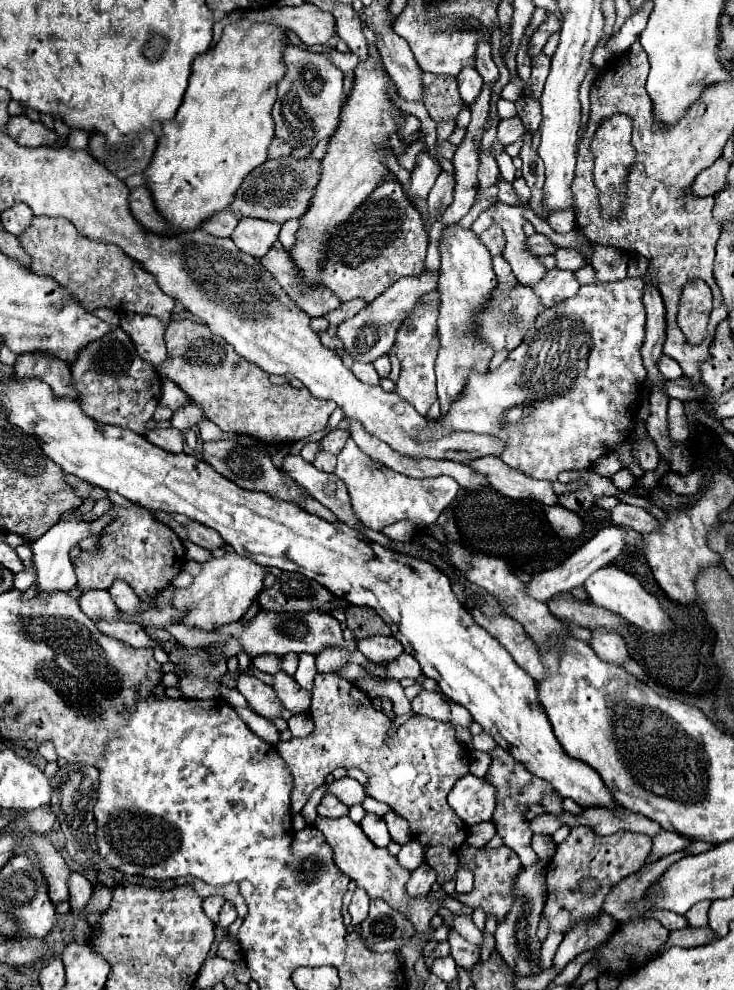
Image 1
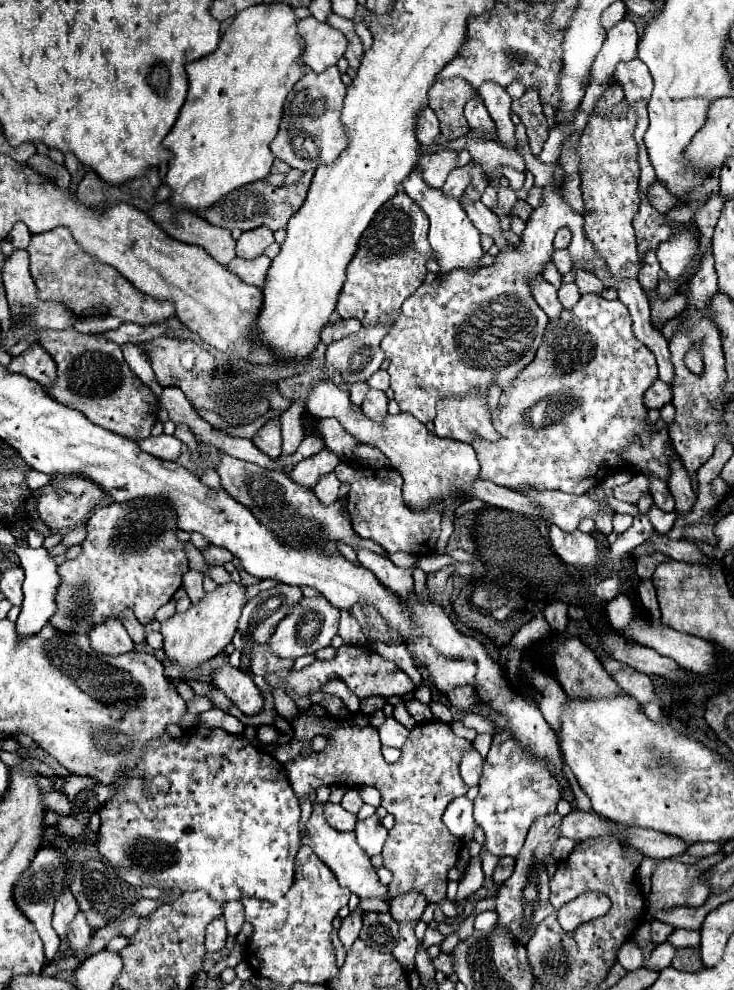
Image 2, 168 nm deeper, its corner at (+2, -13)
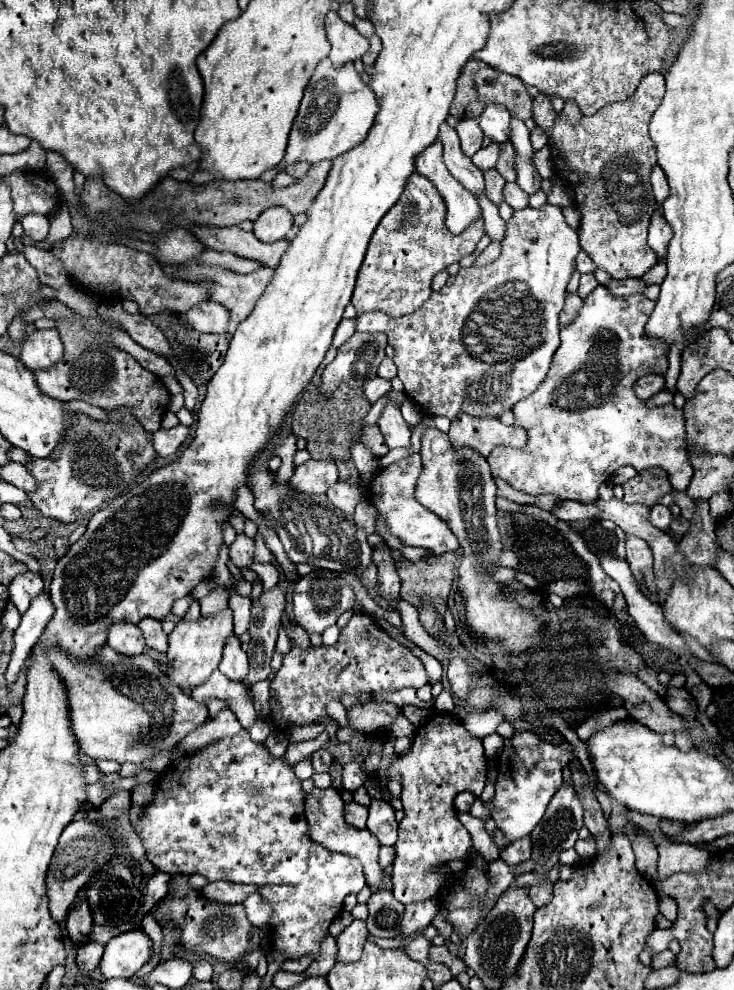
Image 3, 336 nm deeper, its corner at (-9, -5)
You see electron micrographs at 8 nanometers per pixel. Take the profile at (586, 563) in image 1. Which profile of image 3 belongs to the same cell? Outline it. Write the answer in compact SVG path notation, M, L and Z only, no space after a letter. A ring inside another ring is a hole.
M656 504L652 506L652 512L650 512L650 522L660 528L660 530L668 530L670 522L672 522L672 512L668 506L662 506L662 504Z

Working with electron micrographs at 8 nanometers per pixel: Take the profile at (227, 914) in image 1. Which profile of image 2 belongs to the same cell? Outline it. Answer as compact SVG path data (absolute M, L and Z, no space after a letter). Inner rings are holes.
M225 902L223 904L223 918L225 918L225 924L227 924L229 936L237 936L237 932L241 930L241 926L245 922L241 902Z

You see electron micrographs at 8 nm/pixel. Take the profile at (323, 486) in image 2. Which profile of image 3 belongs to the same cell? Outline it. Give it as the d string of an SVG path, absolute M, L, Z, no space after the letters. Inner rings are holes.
M338 480L336 484L332 484L332 488L328 488L326 496L328 496L328 500L330 500L338 510L342 510L342 512L348 514L348 516L354 514L356 504L362 500L360 488L352 486L352 484L348 484L348 482L342 482L342 480Z

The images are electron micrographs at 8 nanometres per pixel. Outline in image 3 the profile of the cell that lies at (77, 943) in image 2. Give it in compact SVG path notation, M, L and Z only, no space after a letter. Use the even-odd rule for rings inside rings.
M94 940L80 946L78 948L78 958L76 958L80 974L90 974L92 970L96 970L100 960L102 960L102 954L104 954L104 946L94 942Z

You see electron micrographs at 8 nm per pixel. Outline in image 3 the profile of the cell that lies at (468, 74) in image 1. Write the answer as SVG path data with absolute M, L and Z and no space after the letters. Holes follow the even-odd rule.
M488 104L480 116L480 128L492 142L506 142L510 132L510 112L500 104Z

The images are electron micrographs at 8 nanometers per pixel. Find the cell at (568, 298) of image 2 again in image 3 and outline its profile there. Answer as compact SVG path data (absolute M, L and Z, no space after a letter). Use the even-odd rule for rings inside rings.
M582 274L582 276L580 276L580 288L578 288L578 294L580 294L582 298L586 298L596 286L598 286L598 282L596 282L594 274Z

